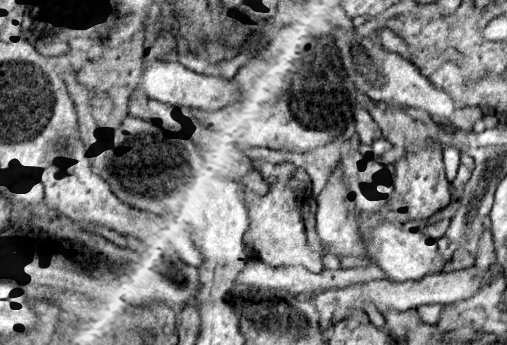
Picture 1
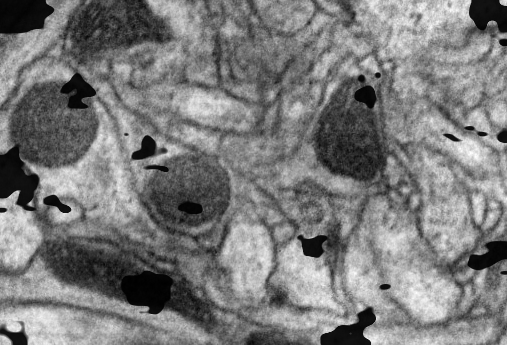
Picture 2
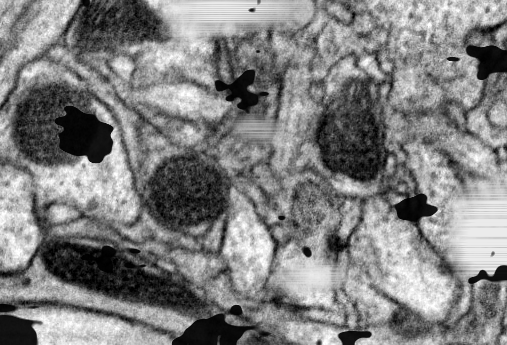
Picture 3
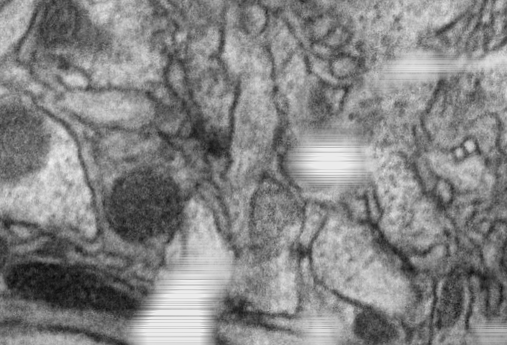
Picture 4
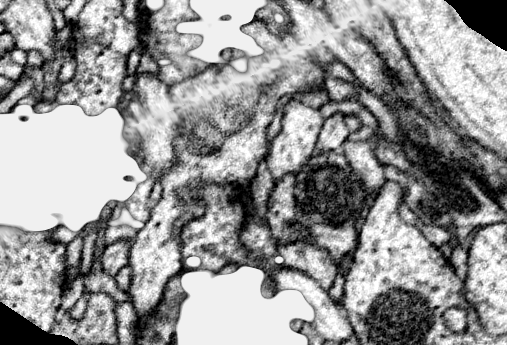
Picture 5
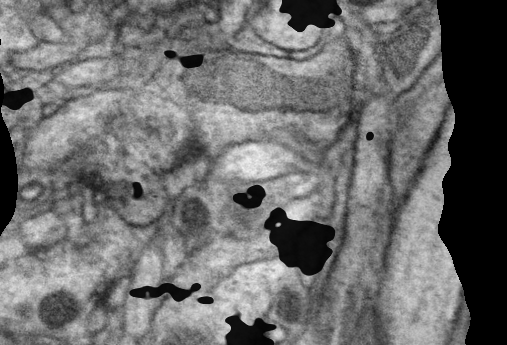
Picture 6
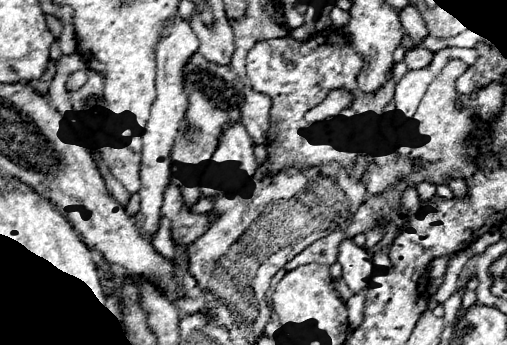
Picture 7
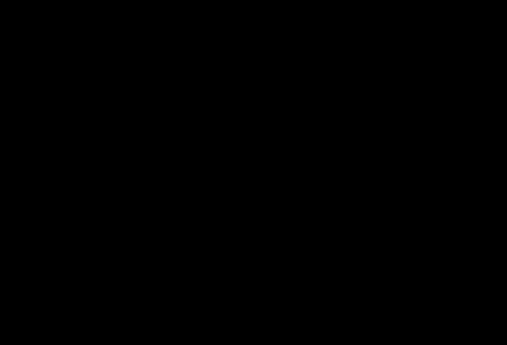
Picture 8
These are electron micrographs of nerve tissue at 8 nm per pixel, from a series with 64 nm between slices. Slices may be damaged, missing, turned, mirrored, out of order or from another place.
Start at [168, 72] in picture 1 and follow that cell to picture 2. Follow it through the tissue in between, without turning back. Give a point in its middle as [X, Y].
[205, 107]

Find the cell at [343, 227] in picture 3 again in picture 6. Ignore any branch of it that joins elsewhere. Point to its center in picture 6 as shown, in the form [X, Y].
[247, 40]

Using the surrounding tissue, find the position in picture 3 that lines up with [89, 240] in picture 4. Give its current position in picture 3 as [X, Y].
[128, 224]

